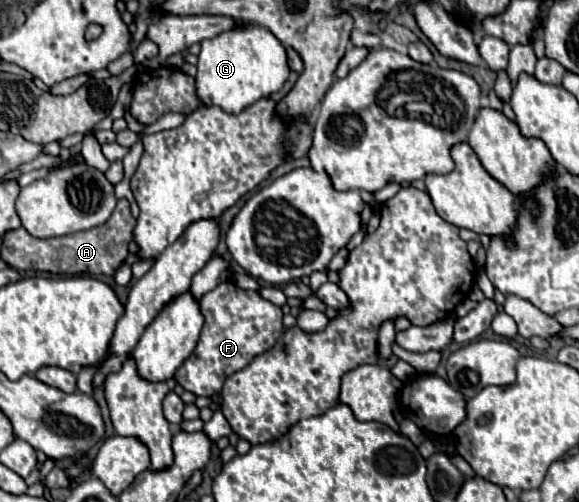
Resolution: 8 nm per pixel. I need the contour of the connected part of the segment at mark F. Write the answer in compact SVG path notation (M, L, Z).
M221 282L201 298L205 324L193 354L177 368L175 380L195 396L219 394L223 382L233 372L245 368L255 356L271 350L283 334L281 308L265 300L255 290L243 290L233 282Z

